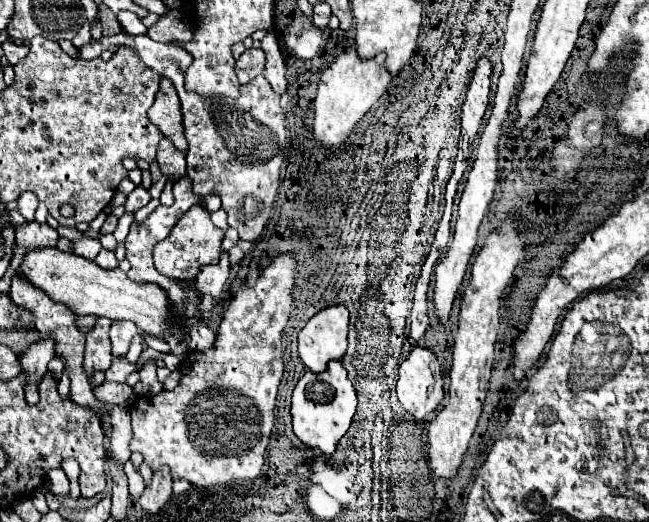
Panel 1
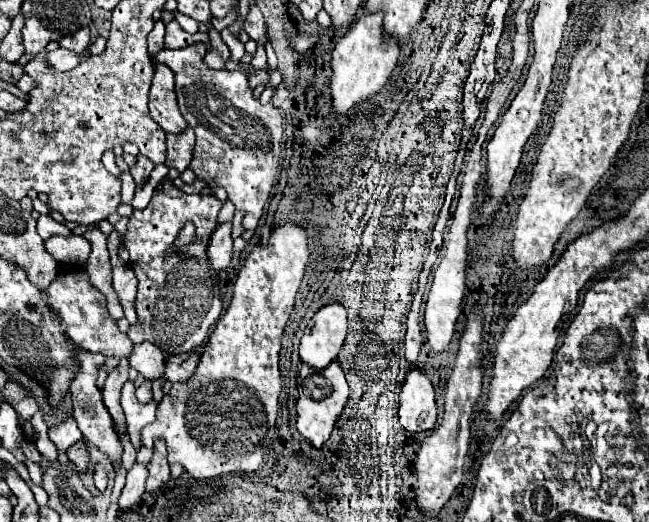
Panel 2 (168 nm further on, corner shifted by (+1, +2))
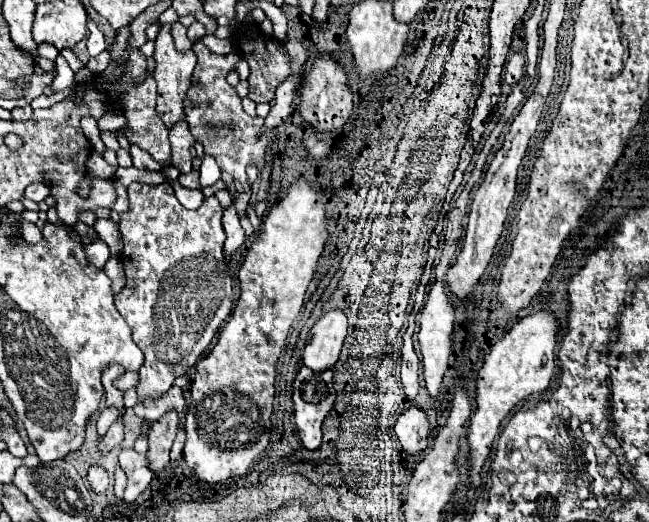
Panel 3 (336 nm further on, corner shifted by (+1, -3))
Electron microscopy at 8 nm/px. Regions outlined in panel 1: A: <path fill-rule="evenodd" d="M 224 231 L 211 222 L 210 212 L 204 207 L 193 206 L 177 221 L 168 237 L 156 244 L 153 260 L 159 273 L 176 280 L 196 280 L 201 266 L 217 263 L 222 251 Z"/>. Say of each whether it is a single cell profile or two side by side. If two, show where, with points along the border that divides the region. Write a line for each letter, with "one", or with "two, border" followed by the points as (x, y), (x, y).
A: one

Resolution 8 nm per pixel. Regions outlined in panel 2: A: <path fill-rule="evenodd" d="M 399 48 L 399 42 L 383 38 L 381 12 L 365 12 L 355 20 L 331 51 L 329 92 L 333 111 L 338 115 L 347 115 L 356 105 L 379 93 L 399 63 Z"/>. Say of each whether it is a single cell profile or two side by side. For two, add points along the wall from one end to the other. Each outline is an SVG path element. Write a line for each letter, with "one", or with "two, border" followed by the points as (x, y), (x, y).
A: one

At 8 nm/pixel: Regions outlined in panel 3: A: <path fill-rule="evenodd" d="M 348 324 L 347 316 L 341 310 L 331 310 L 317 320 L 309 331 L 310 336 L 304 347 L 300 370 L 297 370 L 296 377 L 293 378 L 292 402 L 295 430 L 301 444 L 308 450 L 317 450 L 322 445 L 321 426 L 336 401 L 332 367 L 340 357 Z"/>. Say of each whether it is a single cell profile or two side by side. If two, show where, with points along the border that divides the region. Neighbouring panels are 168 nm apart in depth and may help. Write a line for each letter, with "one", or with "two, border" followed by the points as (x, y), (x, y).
A: two, border (302, 364), (314, 371), (321, 371), (326, 368), (331, 369)

